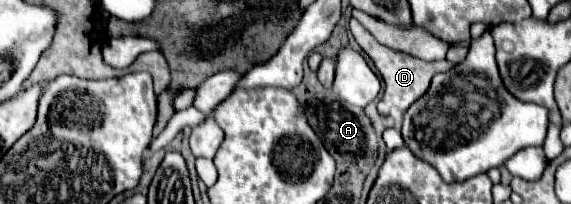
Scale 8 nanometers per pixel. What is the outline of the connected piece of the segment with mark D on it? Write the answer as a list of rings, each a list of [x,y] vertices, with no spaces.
[[[354,17],[350,19],[350,31],[352,31],[354,39],[358,41],[358,45],[360,45],[360,47],[366,51],[366,55],[374,61],[376,69],[380,71],[380,75],[382,75],[382,79],[384,79],[384,95],[382,95],[382,99],[378,101],[378,111],[384,116],[393,118],[396,122],[395,127],[397,128],[400,128],[402,125],[402,115],[406,112],[406,109],[426,93],[426,89],[430,87],[432,77],[434,77],[436,73],[440,73],[440,71],[450,71],[452,67],[456,67],[456,65],[452,65],[452,63],[446,61],[446,59],[444,59],[444,61],[422,61],[422,59],[412,57],[412,55],[408,55],[408,53],[388,49],[386,45],[380,45],[380,43],[370,35],[370,31],[364,29],[364,27],[360,25],[360,21],[354,19]]]

